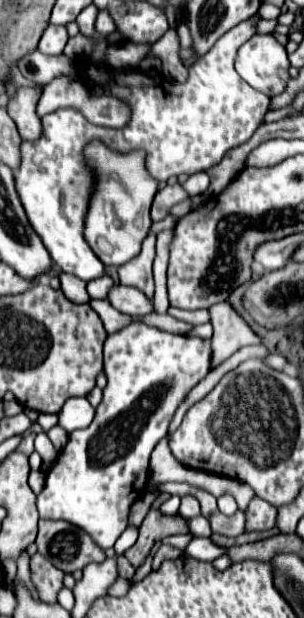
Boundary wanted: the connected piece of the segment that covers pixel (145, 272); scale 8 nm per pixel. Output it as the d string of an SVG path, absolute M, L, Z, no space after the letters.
M148 235L142 243L142 251L138 257L118 267L118 277L122 285L130 285L140 289L144 295L152 299L154 295L154 279L152 279L152 261L154 261L154 243L156 237Z

